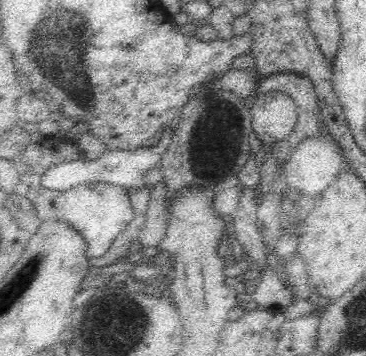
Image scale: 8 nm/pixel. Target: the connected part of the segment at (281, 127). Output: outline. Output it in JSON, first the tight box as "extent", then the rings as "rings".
{"extent":[250,91,297,148],"rings":[[[273,91],[256,96],[250,108],[252,127],[265,148],[289,136],[297,122],[296,108],[287,93]]]}

